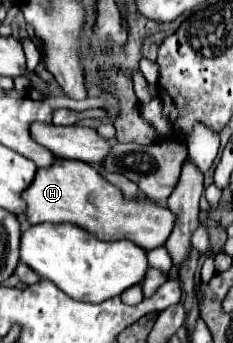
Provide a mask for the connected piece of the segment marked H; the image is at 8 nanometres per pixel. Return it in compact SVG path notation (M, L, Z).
M57 161L47 169L39 169L35 181L29 189L25 189L23 199L27 203L27 221L29 223L73 223L99 239L115 241L129 239L141 245L145 251L157 249L165 245L169 233L173 231L173 211L167 207L149 201L147 197L123 197L121 189L111 185L105 177L101 177L89 163L81 161Z

